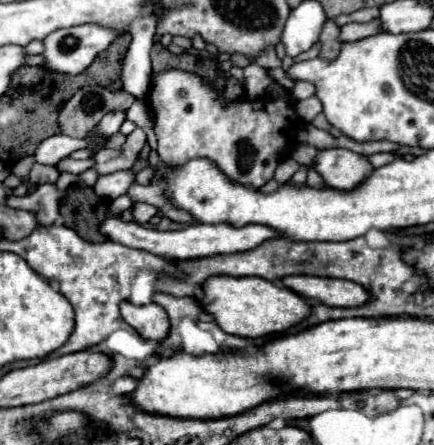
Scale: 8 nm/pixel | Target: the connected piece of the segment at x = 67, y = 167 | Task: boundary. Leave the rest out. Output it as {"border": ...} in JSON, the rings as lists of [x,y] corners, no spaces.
{"border":[[[61,159],[57,165],[57,171],[69,171],[69,173],[75,173],[75,175],[79,175],[79,173],[83,173],[83,171],[87,171],[87,169],[91,169],[93,167],[93,159],[85,159],[85,161],[75,161],[75,159]]]}

